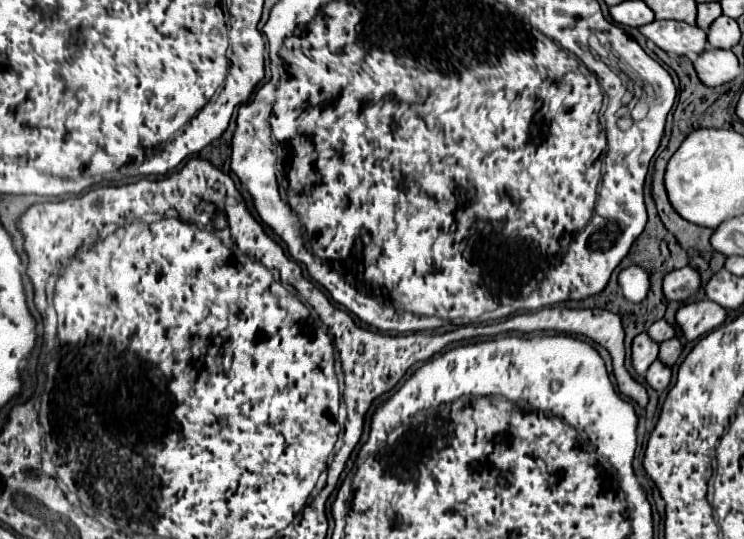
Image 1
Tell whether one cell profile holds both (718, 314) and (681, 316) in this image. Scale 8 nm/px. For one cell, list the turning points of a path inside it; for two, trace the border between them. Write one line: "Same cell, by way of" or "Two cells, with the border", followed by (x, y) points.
Same cell, by way of (710, 309)

